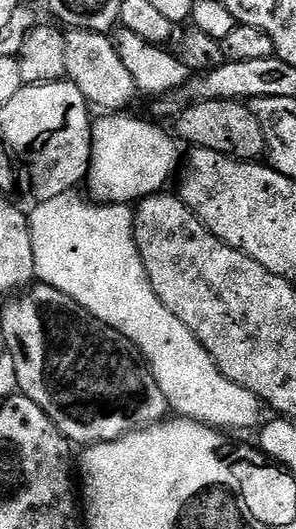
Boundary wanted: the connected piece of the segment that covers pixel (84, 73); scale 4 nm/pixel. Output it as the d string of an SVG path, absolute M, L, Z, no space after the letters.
M66 30L65 44L67 45L67 79L79 89L79 93L83 93L83 97L89 103L90 108L100 110L105 113L121 113L129 109L133 103L133 98L138 98L139 92L135 85L131 73L123 65L123 61L119 58L117 46L114 45L112 38L108 34L100 35L94 31L75 31Z

